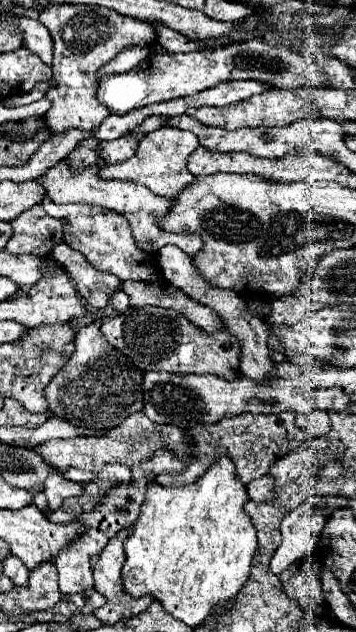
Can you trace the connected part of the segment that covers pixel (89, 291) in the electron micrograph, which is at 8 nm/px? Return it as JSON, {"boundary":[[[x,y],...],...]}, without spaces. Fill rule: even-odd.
{"boundary":[[[65,243],[55,245],[51,251],[51,257],[69,271],[71,279],[77,285],[77,291],[87,299],[89,305],[97,309],[103,309],[107,305],[111,293],[115,293],[115,287],[121,283],[117,277],[109,273],[97,273],[85,261],[83,253],[77,253]]]}

